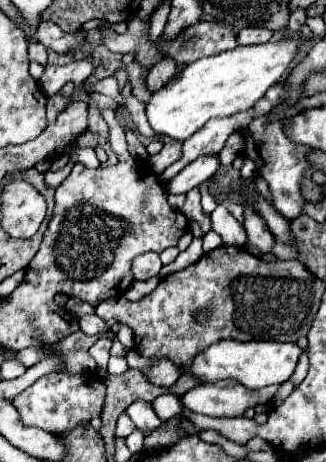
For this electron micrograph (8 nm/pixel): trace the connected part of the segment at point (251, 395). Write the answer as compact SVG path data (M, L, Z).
M224 379L214 383L198 385L180 397L182 405L194 413L202 413L208 417L238 417L244 415L248 407L256 407L260 403L270 403L278 385L266 389L246 389L236 381Z

